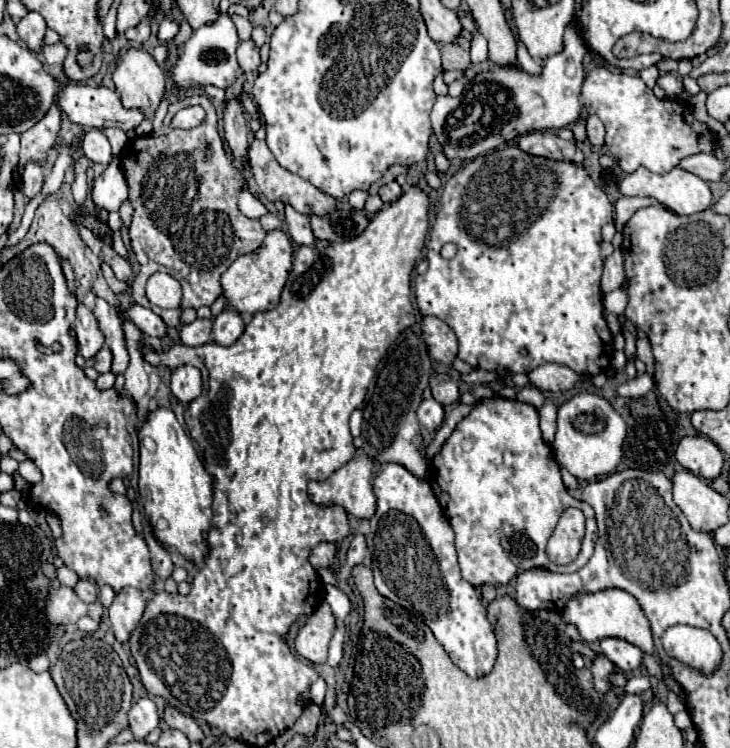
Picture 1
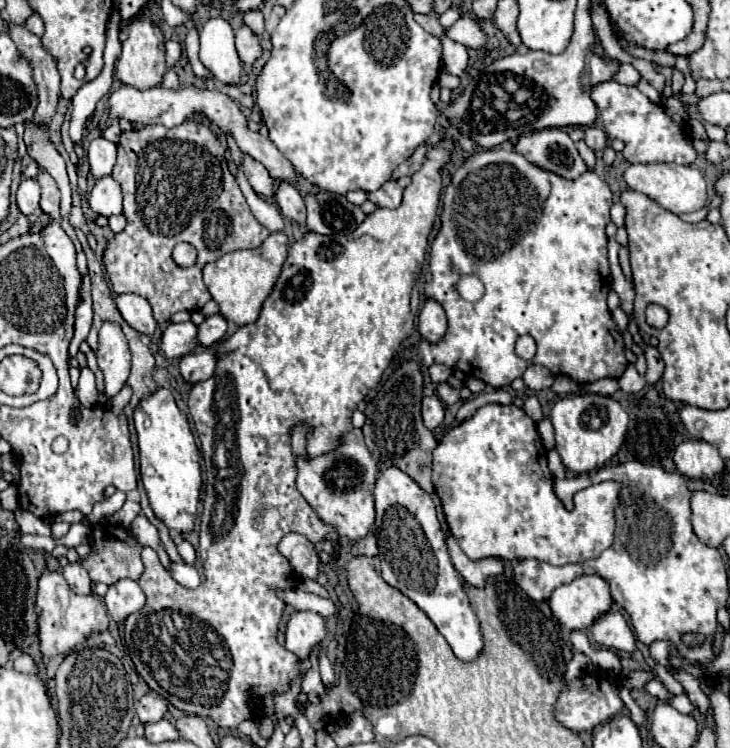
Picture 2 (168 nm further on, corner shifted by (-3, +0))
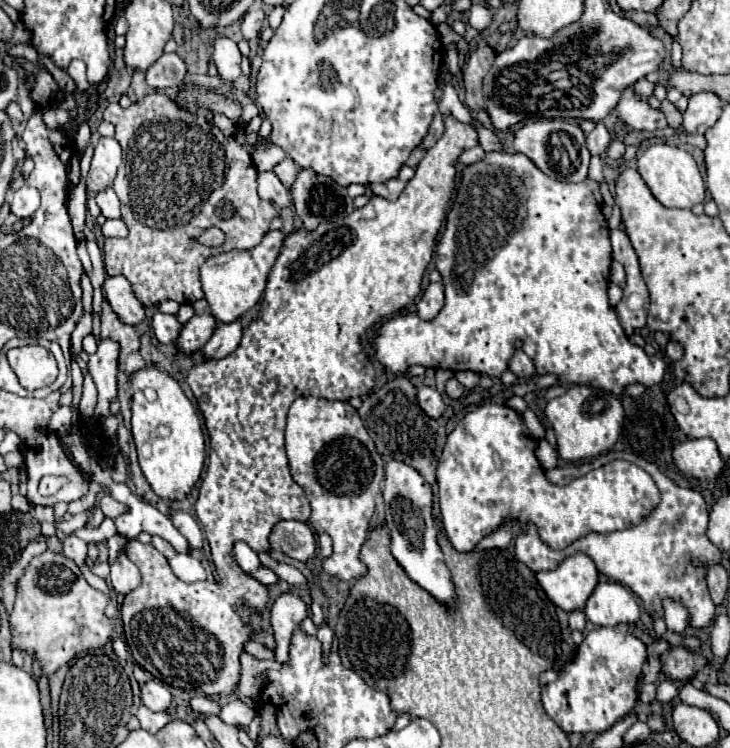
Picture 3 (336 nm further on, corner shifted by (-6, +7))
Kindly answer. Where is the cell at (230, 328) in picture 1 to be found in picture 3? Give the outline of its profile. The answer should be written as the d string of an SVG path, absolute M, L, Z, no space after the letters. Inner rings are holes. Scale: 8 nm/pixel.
M210 312L192 316L184 324L184 328L182 328L180 336L178 336L178 348L182 352L196 352L196 350L200 350L210 340L210 336L214 334L216 324L218 322L216 322L216 318Z

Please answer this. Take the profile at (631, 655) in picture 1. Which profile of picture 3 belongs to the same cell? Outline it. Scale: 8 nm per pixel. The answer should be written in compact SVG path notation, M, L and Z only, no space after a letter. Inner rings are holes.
M602 580L594 594L588 598L584 614L592 624L608 628L620 624L636 624L640 620L640 610L632 592L618 582L606 580Z

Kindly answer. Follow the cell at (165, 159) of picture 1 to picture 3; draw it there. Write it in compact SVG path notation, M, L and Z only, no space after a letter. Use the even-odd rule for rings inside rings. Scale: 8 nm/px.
M148 94L144 96L142 102L136 102L132 104L130 108L122 110L118 102L112 102L108 104L108 108L104 110L104 120L112 122L116 126L116 140L120 142L122 146L122 154L124 154L124 162L122 166L118 168L118 176L112 184L112 188L116 190L120 202L122 202L122 220L124 224L128 226L128 236L126 238L106 238L104 242L104 268L108 272L108 276L124 276L130 280L132 288L134 288L134 294L136 298L144 304L144 306L150 306L150 308L158 308L160 302L164 300L176 300L178 304L192 304L200 298L204 298L204 292L202 292L202 284L200 284L200 266L202 262L208 258L208 256L214 256L214 254L220 254L220 252L228 252L228 250L234 250L234 248L240 248L240 250L250 250L254 248L256 244L260 244L260 240L264 238L264 234L270 230L270 222L272 218L276 216L276 208L272 202L266 202L266 200L260 200L260 196L256 194L256 168L250 160L250 156L240 148L240 144L234 140L234 138L226 138L214 124L210 124L206 118L198 116L198 114L190 114L188 110L182 110L176 106L176 102L172 102L170 96L166 94ZM206 228L220 228L224 234L226 234L226 240L222 246L216 246L216 248L210 248L210 246L200 246L196 242L196 238L206 230Z

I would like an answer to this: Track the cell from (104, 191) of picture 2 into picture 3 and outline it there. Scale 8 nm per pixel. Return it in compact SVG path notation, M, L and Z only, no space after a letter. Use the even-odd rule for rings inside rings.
M108 186L106 190L100 190L96 194L96 202L98 202L104 218L120 218L120 200L114 194L112 186Z

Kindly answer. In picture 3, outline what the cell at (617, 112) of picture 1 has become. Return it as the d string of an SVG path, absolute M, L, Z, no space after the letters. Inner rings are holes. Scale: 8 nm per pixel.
M632 86L622 92L622 98L614 110L618 114L618 120L632 130L664 130L664 128L668 128L668 122L666 122L666 116L662 114L662 110L656 110L646 100L640 100L634 94Z

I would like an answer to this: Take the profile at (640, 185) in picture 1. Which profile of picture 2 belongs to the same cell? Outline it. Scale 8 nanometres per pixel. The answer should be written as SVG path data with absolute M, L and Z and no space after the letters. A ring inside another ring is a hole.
M635 163L625 171L625 183L651 197L657 205L663 209L681 215L681 213L691 213L701 207L705 207L707 199L707 185L703 175L695 167L687 165L671 165L671 163Z

